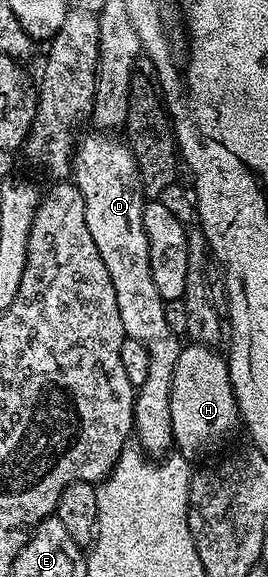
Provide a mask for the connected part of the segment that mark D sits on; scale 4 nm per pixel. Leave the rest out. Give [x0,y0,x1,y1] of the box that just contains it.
[70,131,182,427]

